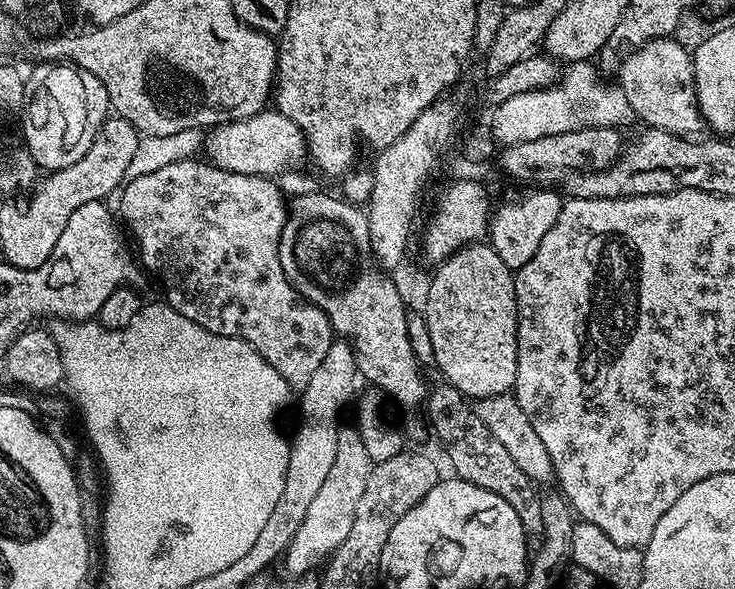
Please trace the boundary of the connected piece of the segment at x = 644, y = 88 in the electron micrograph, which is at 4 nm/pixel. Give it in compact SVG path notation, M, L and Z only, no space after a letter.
M661 38L650 40L635 49L633 56L625 55L618 65L620 80L618 86L622 94L626 94L628 111L633 117L641 120L641 125L666 130L675 136L691 137L699 128L705 127L705 122L700 116L700 107L696 101L696 86L694 84L694 66L692 65L692 52L684 49L676 38Z

